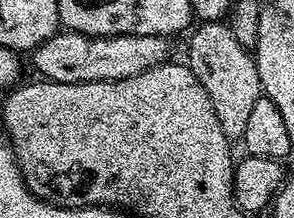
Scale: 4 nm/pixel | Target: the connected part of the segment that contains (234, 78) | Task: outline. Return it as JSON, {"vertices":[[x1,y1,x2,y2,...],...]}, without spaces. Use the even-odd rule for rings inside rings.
{"vertices":[[224,21,201,22,198,27,189,38,189,59,187,59,189,70,199,80,199,84,203,84,207,96,211,96,211,108,215,108,215,116,219,116,219,128,223,128,223,132,230,140,244,139,251,111,263,97,257,59,246,46,239,44,239,40,235,40,235,36,231,36,228,25]]}

